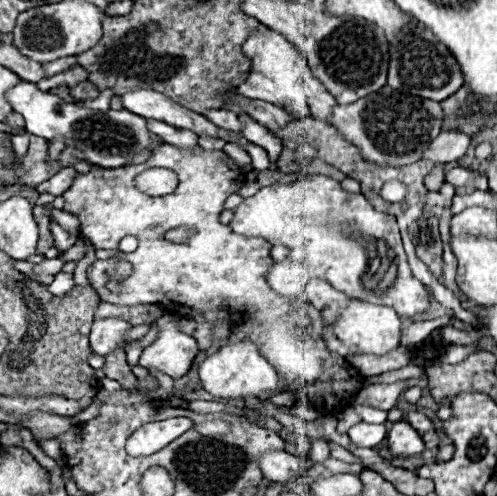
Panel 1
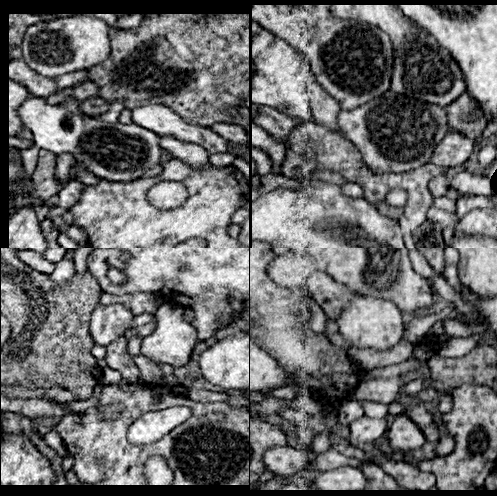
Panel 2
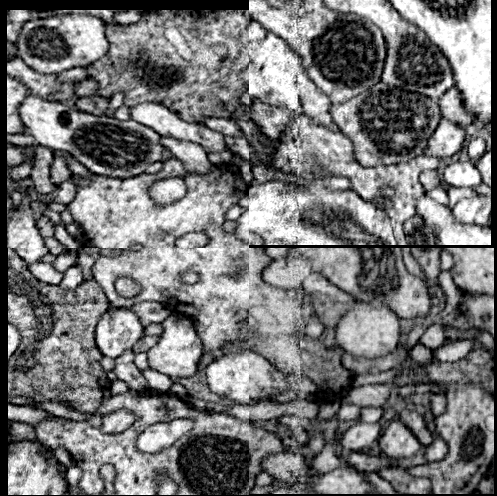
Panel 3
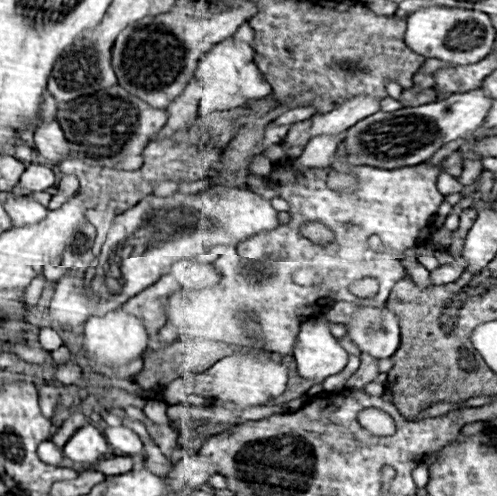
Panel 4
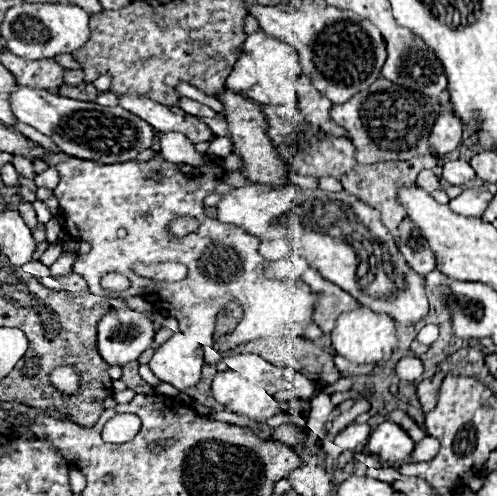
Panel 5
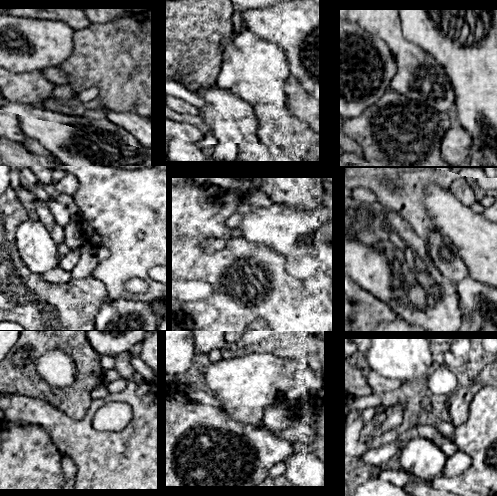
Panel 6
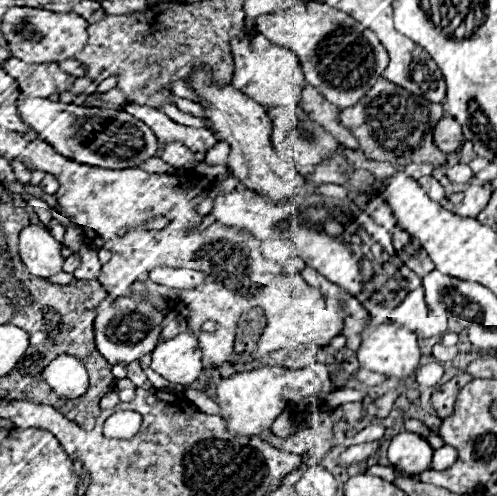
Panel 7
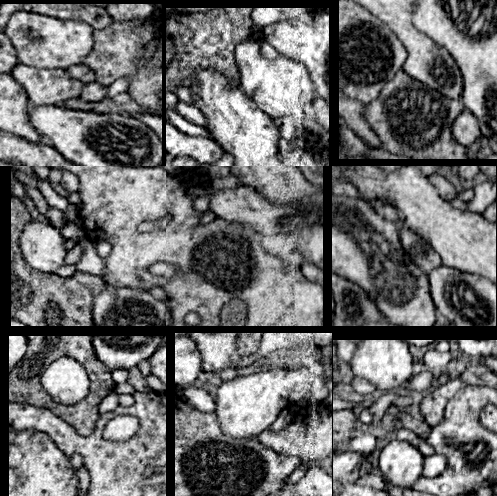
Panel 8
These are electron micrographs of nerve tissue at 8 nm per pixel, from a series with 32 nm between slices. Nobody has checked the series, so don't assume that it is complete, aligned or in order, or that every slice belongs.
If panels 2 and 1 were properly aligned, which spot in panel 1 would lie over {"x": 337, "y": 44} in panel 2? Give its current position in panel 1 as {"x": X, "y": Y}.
{"x": 334, "y": 39}

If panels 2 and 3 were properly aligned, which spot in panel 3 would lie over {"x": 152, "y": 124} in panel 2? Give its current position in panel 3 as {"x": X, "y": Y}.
{"x": 149, "y": 120}

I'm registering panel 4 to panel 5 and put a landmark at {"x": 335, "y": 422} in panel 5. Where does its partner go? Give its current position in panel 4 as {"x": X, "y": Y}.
{"x": 142, "y": 426}

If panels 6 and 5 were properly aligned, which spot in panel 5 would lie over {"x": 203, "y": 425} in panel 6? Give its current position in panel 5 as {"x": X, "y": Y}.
{"x": 212, "y": 439}

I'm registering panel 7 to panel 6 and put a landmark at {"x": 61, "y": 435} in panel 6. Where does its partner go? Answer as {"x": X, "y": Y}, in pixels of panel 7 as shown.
{"x": 70, "y": 443}

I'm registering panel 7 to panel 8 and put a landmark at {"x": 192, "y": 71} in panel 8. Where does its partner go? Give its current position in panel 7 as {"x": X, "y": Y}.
{"x": 185, "y": 61}

